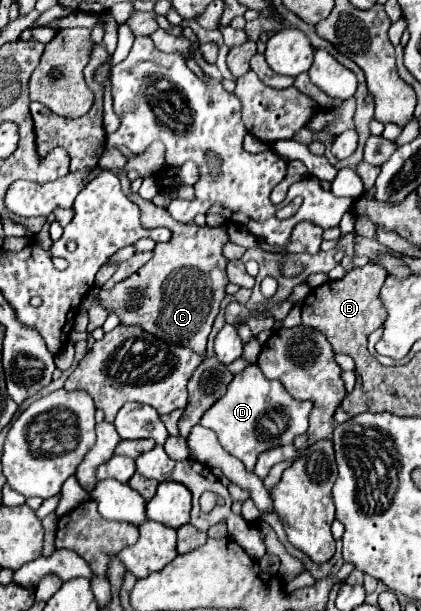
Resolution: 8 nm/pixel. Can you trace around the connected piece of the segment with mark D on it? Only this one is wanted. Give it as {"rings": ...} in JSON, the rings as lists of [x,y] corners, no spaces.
{"rings":[[[256,364],[242,370],[242,374],[234,376],[226,394],[202,416],[200,424],[216,432],[222,448],[238,458],[246,470],[254,470],[258,456],[274,446],[290,444],[294,436],[304,434],[308,428],[312,404],[294,400],[280,380],[266,380]]]}

